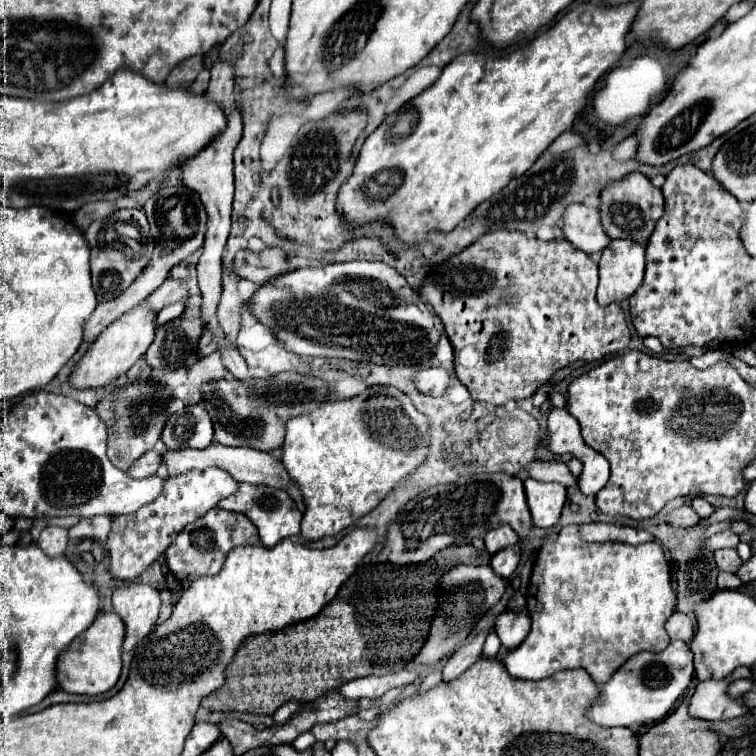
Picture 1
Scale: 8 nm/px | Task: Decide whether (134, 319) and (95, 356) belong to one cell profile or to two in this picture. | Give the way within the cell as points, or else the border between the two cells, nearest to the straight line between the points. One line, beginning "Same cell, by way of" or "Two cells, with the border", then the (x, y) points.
Same cell, by way of (114, 339)

